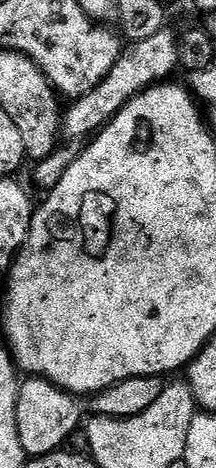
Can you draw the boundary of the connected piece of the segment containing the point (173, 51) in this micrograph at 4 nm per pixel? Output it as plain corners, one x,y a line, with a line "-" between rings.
164,30
142,41
132,42
122,51
121,57
111,66
111,74
91,90
91,94
80,96
68,105
63,114
63,136
69,140
88,141
96,137
97,133
109,121
116,118
119,110
127,106
140,94
146,92
162,82
168,81
173,71
178,71
181,59
179,58
179,36
175,31

